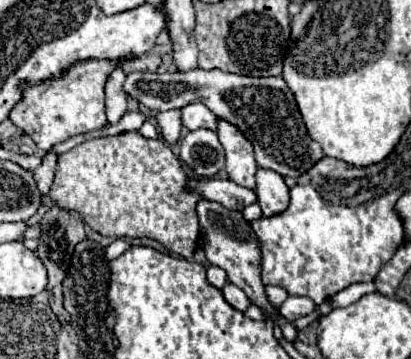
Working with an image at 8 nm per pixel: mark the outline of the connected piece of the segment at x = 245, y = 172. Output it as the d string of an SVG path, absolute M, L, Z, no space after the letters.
M219 119L219 141L225 147L227 155L227 175L231 181L235 181L241 187L255 187L255 171L257 163L253 157L253 147L251 143L243 137L243 133L233 127L231 123Z

